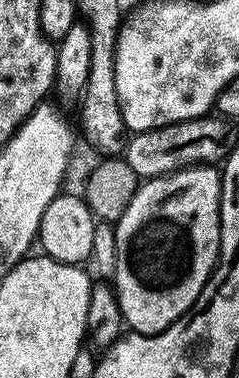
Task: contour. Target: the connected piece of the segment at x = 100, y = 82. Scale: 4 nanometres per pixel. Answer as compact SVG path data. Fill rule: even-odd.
M121 22L96 23L98 31L93 35L92 65L83 88L82 127L87 141L97 146L104 157L119 156L128 140L128 130L119 109L115 87L114 50L117 49L121 25Z

